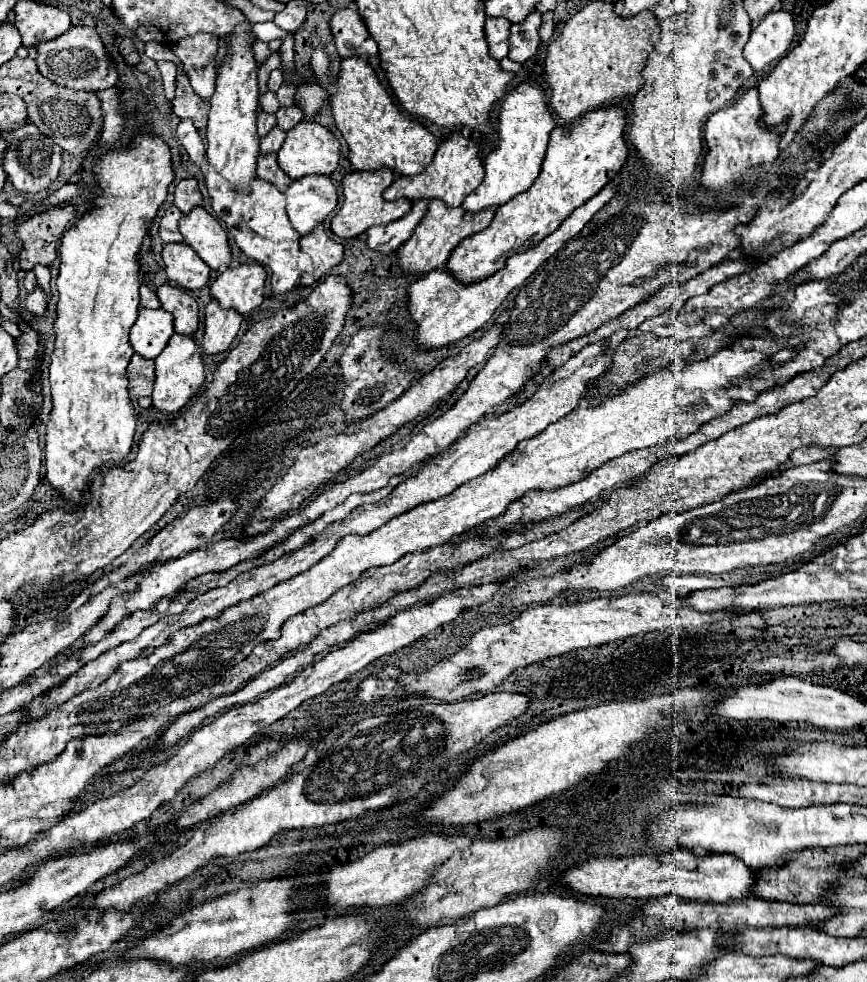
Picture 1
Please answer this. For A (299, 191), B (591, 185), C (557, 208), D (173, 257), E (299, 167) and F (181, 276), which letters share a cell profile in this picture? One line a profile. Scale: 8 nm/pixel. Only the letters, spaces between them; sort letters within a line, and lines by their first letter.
A
B C
D F
E

